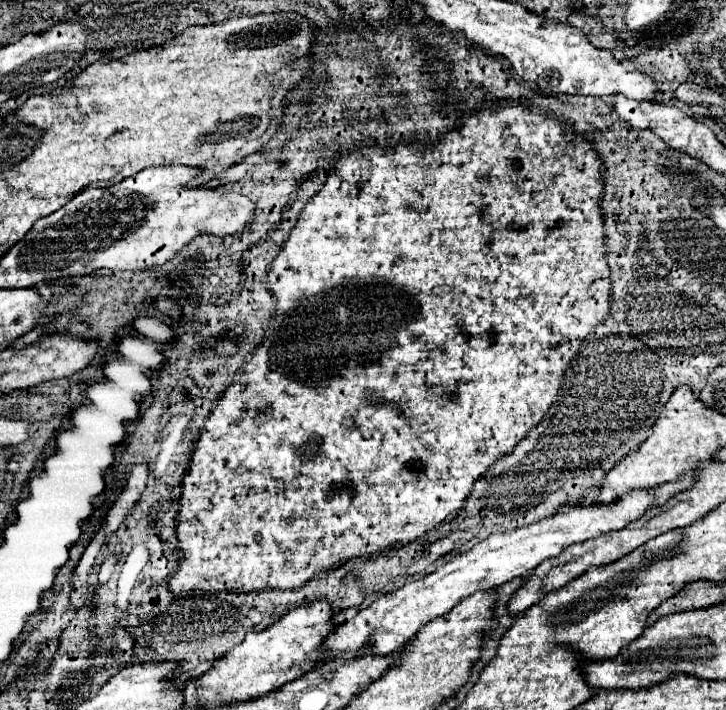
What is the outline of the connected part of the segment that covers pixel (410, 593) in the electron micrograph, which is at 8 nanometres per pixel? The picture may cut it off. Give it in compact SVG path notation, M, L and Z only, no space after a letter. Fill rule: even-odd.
M685 473L673 483L621 495L617 503L611 503L611 505L571 507L565 513L555 513L537 523L531 523L513 531L505 531L505 533L493 533L481 543L477 543L473 549L469 549L467 553L453 557L449 563L437 567L433 573L425 575L423 579L405 583L393 593L387 593L379 597L377 601L373 601L369 607L361 609L353 619L345 621L343 625L335 629L333 635L329 635L325 647L329 649L331 657L345 651L363 649L365 643L371 643L371 649L377 655L393 653L399 647L403 647L411 637L415 637L415 633L425 623L449 613L463 597L469 597L481 589L495 589L515 577L525 577L537 565L541 565L541 561L547 561L547 557L561 555L561 551L573 543L589 541L599 535L625 529L625 525L629 525L631 521L637 521L647 509L655 505L665 505L665 501L669 501L677 493L691 489L695 481L697 481L697 473Z

